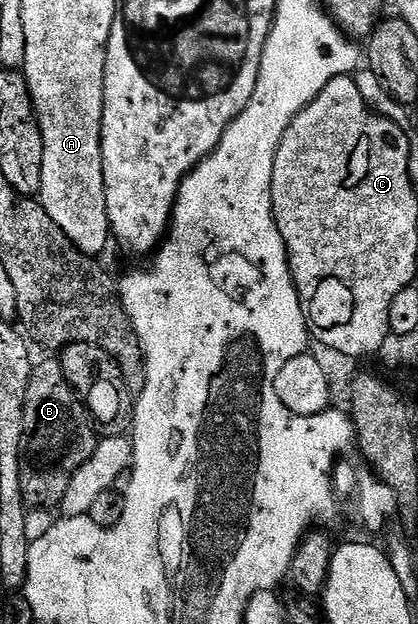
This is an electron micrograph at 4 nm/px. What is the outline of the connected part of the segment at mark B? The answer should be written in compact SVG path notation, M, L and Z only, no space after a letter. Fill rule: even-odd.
M60 360L37 361L29 385L24 388L25 418L21 432L21 494L29 507L53 507L67 495L71 475L91 459L99 440L81 398L73 392L63 375Z

